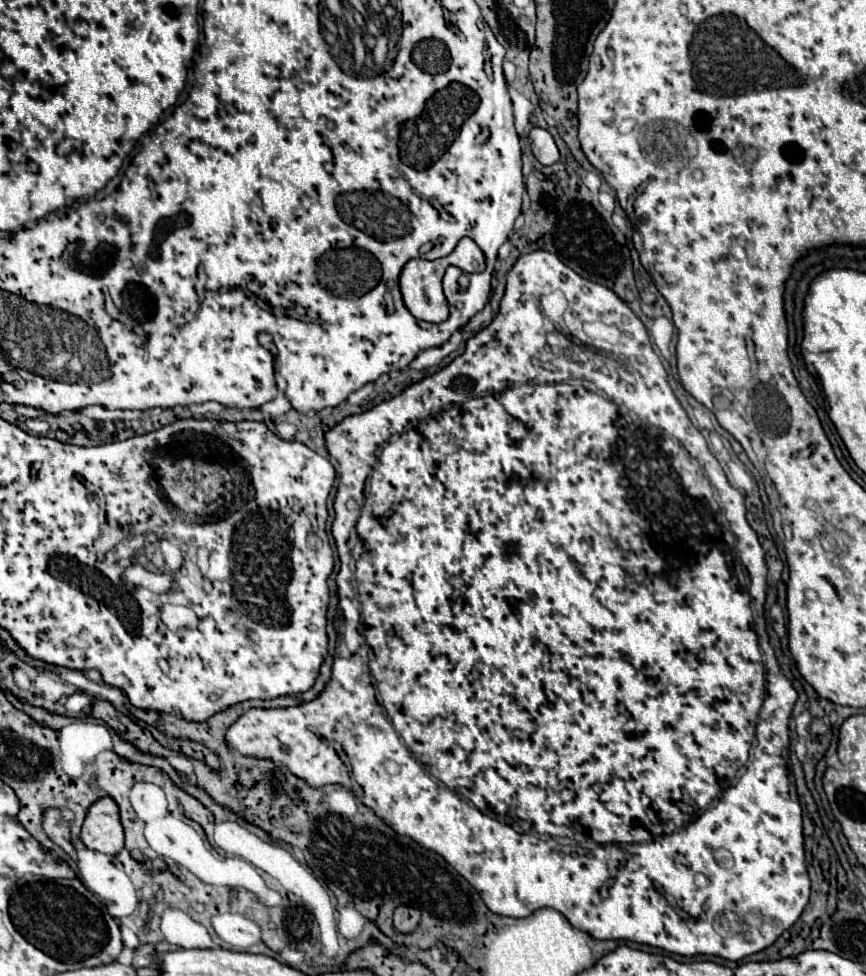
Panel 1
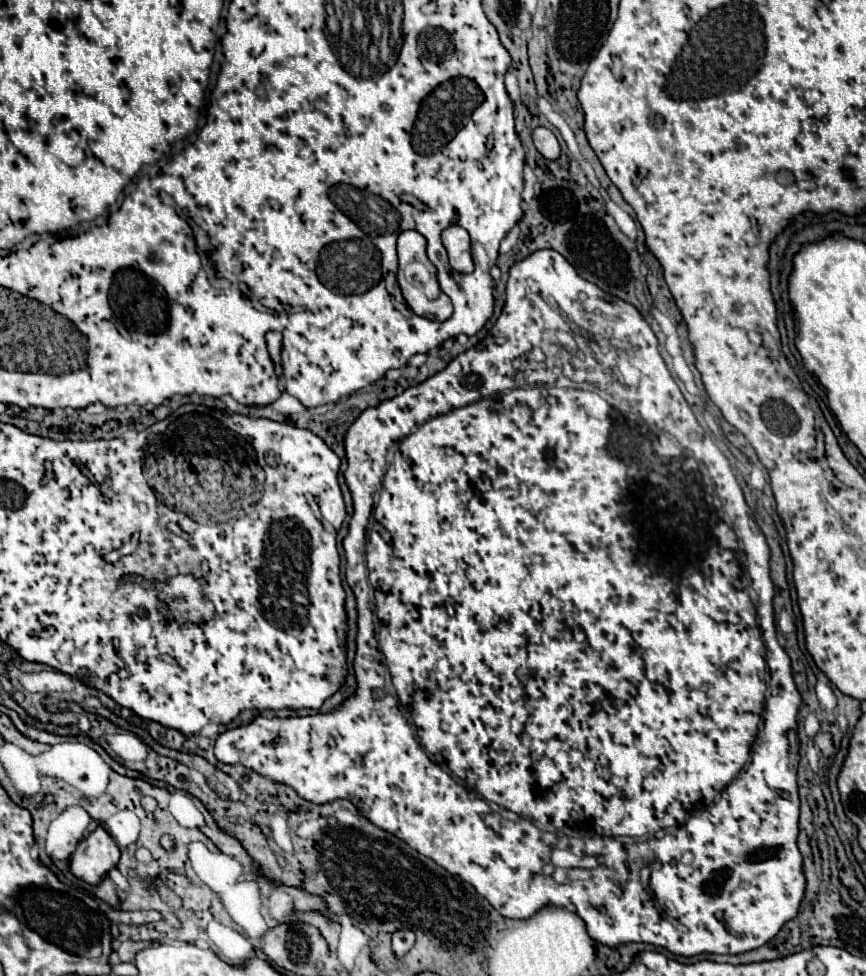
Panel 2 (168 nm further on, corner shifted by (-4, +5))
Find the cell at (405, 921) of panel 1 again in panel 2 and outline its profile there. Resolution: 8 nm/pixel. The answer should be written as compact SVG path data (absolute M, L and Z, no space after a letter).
M400 929L400 931L394 933L394 937L392 937L392 951L398 957L406 955L412 949L412 945L414 945L414 933L410 929Z

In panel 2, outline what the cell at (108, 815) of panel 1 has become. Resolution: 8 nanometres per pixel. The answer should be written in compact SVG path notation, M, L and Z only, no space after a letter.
M102 827L92 831L72 853L68 869L74 877L88 885L100 885L102 877L116 867L120 849Z

